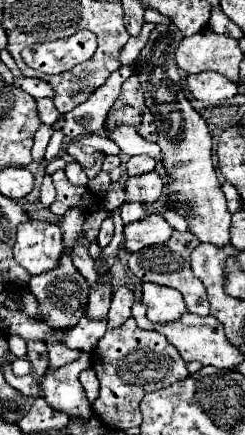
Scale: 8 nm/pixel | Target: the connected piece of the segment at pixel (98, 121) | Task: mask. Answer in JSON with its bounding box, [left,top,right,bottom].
[54,65,134,139]

